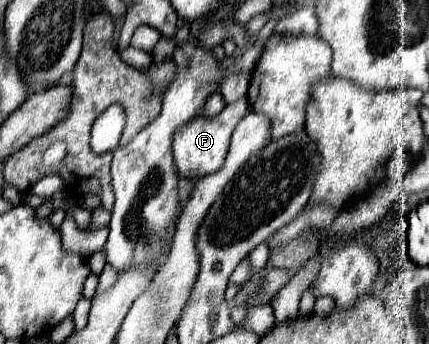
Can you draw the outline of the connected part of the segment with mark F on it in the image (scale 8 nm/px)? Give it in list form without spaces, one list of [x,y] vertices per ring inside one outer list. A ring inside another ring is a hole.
[[[246,98],[236,100],[234,104],[228,104],[218,116],[214,118],[206,118],[204,114],[198,114],[196,118],[192,118],[190,122],[186,122],[172,140],[172,154],[174,154],[174,164],[178,166],[182,176],[192,176],[192,178],[200,178],[206,174],[212,174],[216,170],[220,170],[220,166],[224,164],[226,152],[228,152],[228,144],[230,144],[230,136],[236,128],[236,124],[242,120],[242,116],[248,112],[248,102]]]

